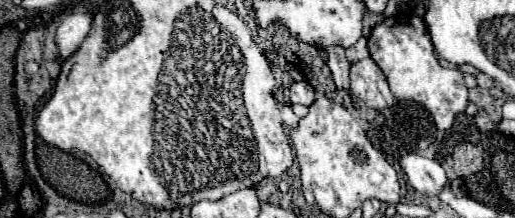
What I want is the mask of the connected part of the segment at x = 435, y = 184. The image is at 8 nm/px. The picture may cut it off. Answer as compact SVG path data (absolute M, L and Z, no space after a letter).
M407 152L399 160L399 164L401 164L403 172L407 174L409 184L425 196L437 196L447 184L447 176L445 176L445 170L441 168L441 164L435 160L423 158L417 152Z

